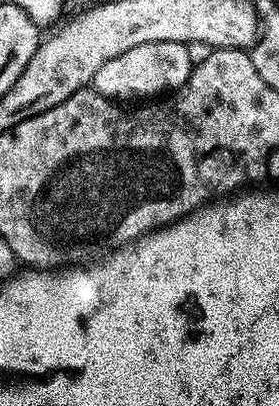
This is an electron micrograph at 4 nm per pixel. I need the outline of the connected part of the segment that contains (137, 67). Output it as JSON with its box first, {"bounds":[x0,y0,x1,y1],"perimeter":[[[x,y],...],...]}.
{"bounds":[91,42,183,99],"perimeter":[[[182,42],[143,43],[139,47],[131,47],[131,51],[123,51],[123,55],[118,55],[115,59],[107,59],[107,63],[103,63],[99,71],[95,71],[91,85],[97,92],[110,99],[121,99],[117,97],[153,99],[158,95],[176,91],[181,85],[183,80],[181,63],[183,64]]]}

